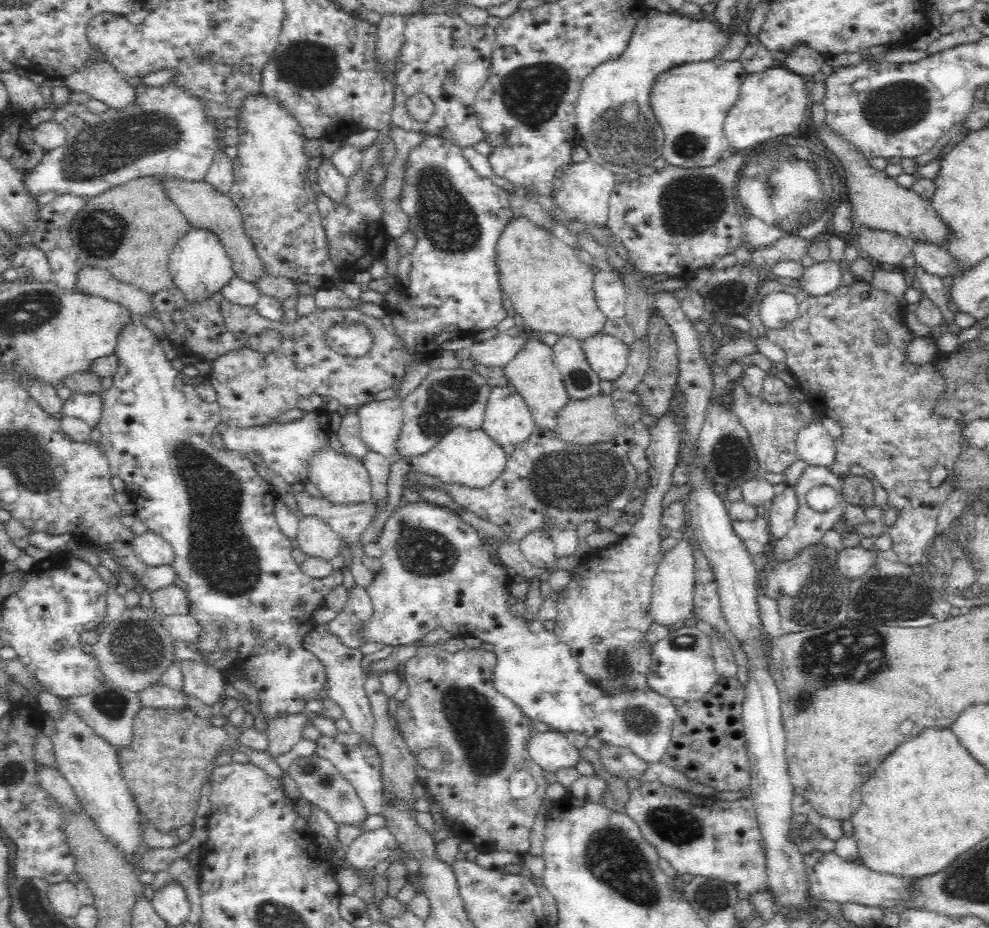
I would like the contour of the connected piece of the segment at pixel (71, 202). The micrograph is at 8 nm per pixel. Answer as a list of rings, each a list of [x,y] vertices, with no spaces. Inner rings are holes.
[[[57,194],[50,203],[40,208],[36,228],[32,232],[32,242],[36,245],[49,260],[52,269],[52,283],[59,285],[62,289],[74,289],[78,270],[82,263],[78,260],[78,255],[74,250],[70,224],[72,218],[80,212],[80,208],[86,204],[87,197],[76,196],[72,194]]]

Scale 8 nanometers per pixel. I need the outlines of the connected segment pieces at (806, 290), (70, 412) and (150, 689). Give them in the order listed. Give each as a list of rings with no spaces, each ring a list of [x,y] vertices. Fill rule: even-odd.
[[[830,259],[814,263],[805,268],[801,278],[798,278],[798,291],[813,297],[824,296],[842,285],[841,277],[842,271],[838,262]]]
[[[72,391],[70,398],[63,402],[61,412],[62,416],[81,418],[91,427],[96,426],[102,412],[102,397],[98,392],[84,394]]]
[[[160,682],[147,686],[138,693],[144,707],[164,708],[176,712],[188,710],[188,694],[183,690],[172,690]]]

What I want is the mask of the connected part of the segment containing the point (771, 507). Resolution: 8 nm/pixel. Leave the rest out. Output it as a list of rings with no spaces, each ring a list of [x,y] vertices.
[[[788,485],[785,491],[775,496],[767,505],[768,534],[772,541],[780,541],[794,525],[798,511],[798,502],[793,485]]]

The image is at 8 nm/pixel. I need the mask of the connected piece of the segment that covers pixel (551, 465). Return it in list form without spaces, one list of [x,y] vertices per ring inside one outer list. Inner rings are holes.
[[[621,424],[616,434],[606,442],[587,445],[572,444],[560,442],[552,430],[534,426],[532,434],[526,440],[509,449],[504,472],[485,488],[470,488],[459,483],[446,484],[434,476],[424,475],[424,472],[417,470],[404,472],[403,488],[416,492],[418,495],[424,492],[441,492],[441,495],[448,496],[462,510],[474,513],[480,519],[500,527],[511,542],[519,542],[525,534],[532,533],[535,529],[548,529],[556,549],[555,558],[569,557],[573,556],[575,550],[576,538],[573,533],[579,523],[596,522],[602,514],[610,511],[626,512],[635,506],[630,494],[635,488],[639,472],[629,461],[628,456],[630,449],[634,446],[633,436],[634,427]]]

